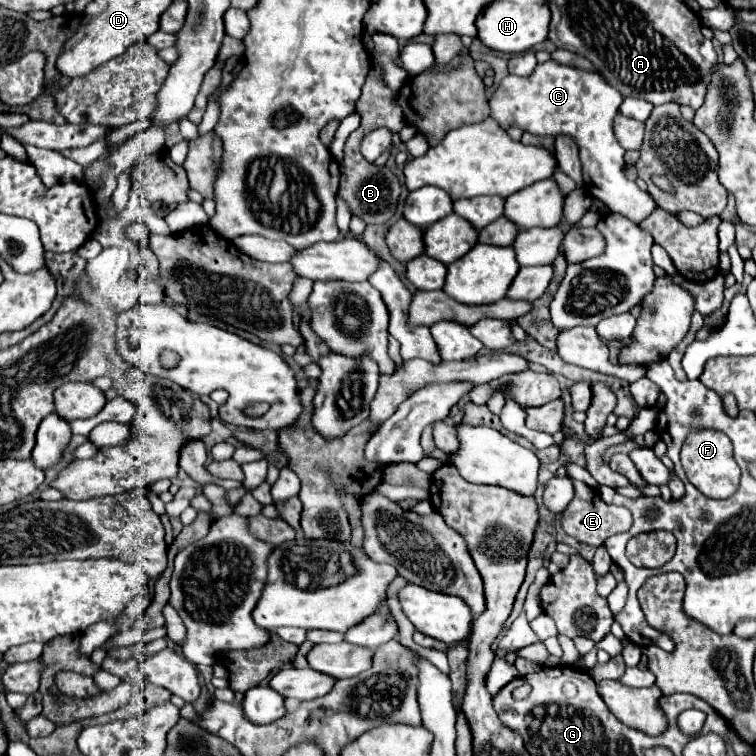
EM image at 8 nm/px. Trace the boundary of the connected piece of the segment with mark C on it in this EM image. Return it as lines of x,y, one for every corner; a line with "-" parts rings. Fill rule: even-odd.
548,60
538,64
530,78
508,74
494,90
490,110
492,118
498,120
502,128
516,124
520,130
532,134
570,134
580,146
582,178
588,194
602,200
612,212
618,212
632,222
642,222
652,214
652,210
656,210
656,202
652,196
642,192
636,182
630,182
624,176
624,148
618,144
612,130
622,100
624,98
608,86
600,74

